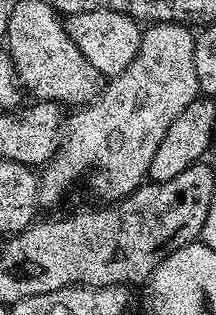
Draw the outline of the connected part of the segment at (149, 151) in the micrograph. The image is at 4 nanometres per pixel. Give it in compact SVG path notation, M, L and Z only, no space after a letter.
M154 23L146 26L141 32L141 44L139 45L139 53L135 53L135 61L131 61L131 65L127 65L127 69L123 69L123 73L112 76L104 84L103 90L92 103L82 106L73 116L68 116L67 122L64 124L64 135L61 140L61 146L58 147L57 152L52 159L45 164L43 170L40 172L39 178L41 180L41 203L57 203L69 191L69 186L72 185L76 179L84 177L88 171L97 171L97 176L94 177L93 183L97 186L97 191L101 195L106 195L106 200L116 201L125 198L126 195L132 195L138 187L146 182L149 170L151 169L151 161L155 158L155 149L159 149L159 141L163 141L163 133L167 133L167 129L171 129L171 125L175 122L175 117L179 117L179 113L183 113L183 109L187 109L187 105L191 105L199 98L197 89L197 78L195 77L195 35L190 28L183 23Z

